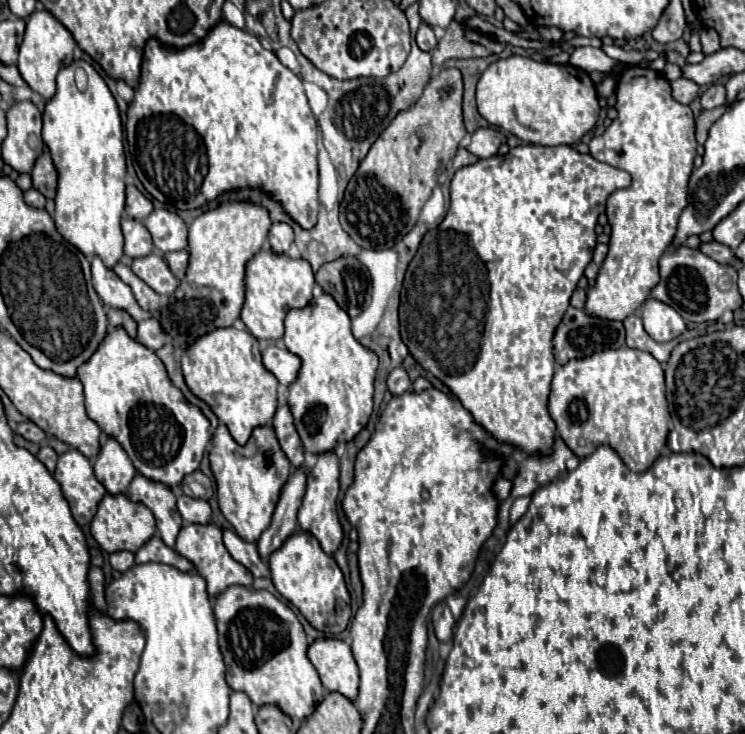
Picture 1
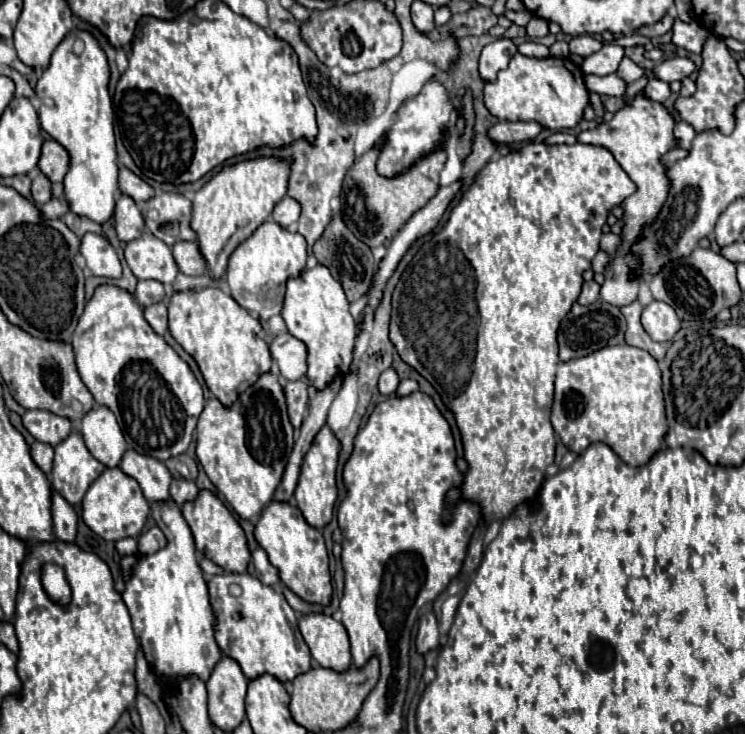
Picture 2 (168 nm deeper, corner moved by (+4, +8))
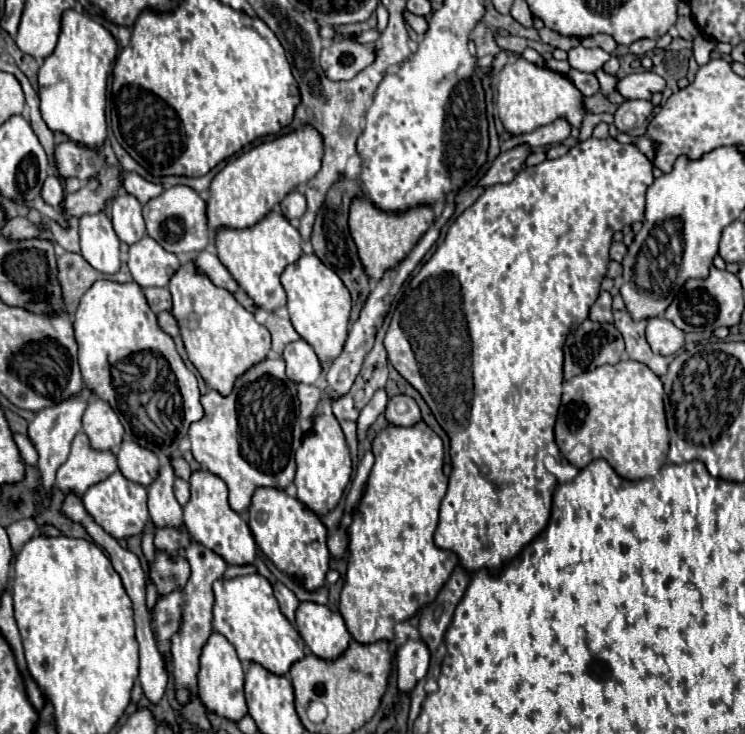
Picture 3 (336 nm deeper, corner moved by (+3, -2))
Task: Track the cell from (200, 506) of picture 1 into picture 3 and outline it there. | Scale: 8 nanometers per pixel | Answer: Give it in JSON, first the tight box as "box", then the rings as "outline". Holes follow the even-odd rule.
{"box":[173,479,191,507],"outline":[[[175,479],[173,491],[175,491],[177,503],[179,503],[181,507],[183,507],[183,505],[189,501],[189,497],[191,497],[191,493],[189,493],[189,483],[187,483],[187,481],[183,481],[183,479]]]}

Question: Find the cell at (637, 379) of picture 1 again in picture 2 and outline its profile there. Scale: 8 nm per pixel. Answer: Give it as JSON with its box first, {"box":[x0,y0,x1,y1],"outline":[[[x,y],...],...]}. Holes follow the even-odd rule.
{"box":[552,345,668,465],"outline":[[[614,345],[560,363],[552,427],[572,453],[582,453],[590,443],[606,443],[626,465],[646,465],[662,447],[662,439],[668,431],[662,377],[656,359],[644,349]]]}

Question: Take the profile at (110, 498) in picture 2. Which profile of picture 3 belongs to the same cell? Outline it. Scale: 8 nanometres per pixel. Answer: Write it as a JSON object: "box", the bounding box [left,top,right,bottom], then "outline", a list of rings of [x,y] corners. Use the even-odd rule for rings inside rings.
{"box":[83,471,149,539],"outline":[[[115,471],[111,477],[97,483],[95,487],[89,487],[87,493],[83,495],[83,505],[87,513],[95,519],[95,523],[101,525],[115,539],[127,539],[133,535],[141,535],[149,521],[147,489],[137,483],[127,481],[119,471]]]}

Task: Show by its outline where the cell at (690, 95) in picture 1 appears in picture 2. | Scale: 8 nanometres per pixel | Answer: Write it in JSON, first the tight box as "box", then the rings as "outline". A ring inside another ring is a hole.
{"box":[640,77,670,103],"outline":[[[650,77],[650,79],[648,79],[648,83],[646,83],[646,87],[644,87],[640,93],[642,93],[644,97],[650,97],[652,101],[664,103],[664,101],[670,97],[670,87],[668,87],[668,83],[664,83],[664,81],[660,81],[660,79]]]}

